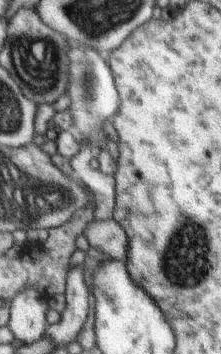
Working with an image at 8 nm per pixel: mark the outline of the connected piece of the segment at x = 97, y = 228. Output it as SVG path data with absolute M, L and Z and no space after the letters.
M112 218L91 221L85 225L82 233L93 250L125 262L128 240L124 230Z

